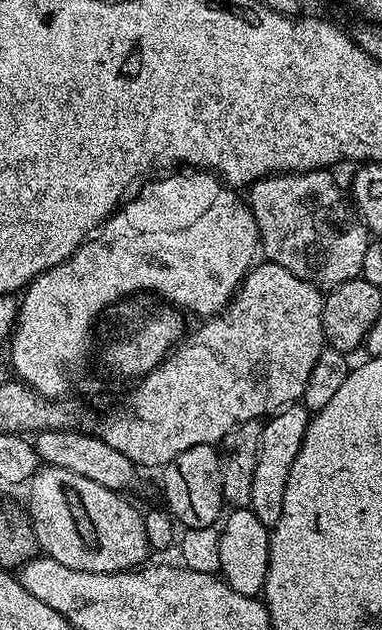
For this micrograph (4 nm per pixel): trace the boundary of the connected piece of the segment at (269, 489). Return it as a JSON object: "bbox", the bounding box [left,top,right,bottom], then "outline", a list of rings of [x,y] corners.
{"bbox":[250,404,309,528],"outline":[[[302,404],[284,406],[276,414],[270,415],[263,422],[263,431],[257,452],[257,468],[253,468],[253,496],[251,497],[250,510],[256,514],[257,519],[268,528],[281,520],[281,512],[285,502],[285,484],[289,480],[289,468],[297,458],[301,448],[301,440],[305,440],[309,411]]]}

